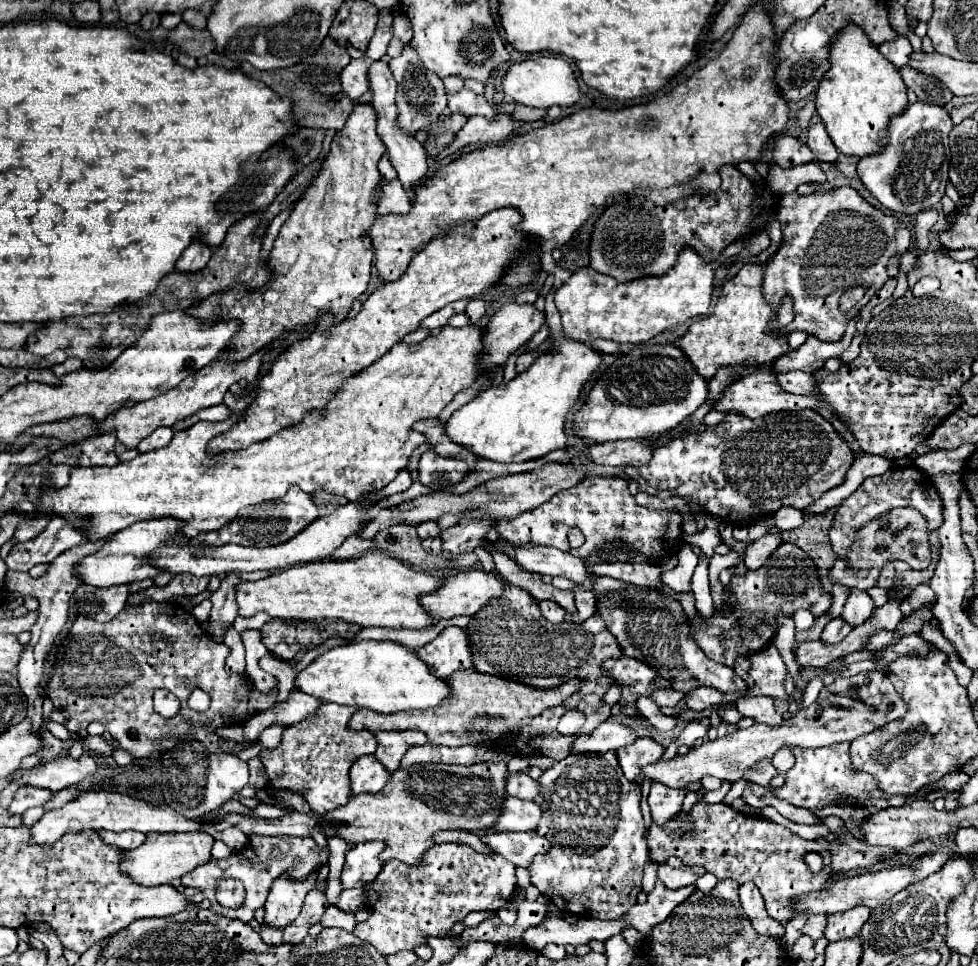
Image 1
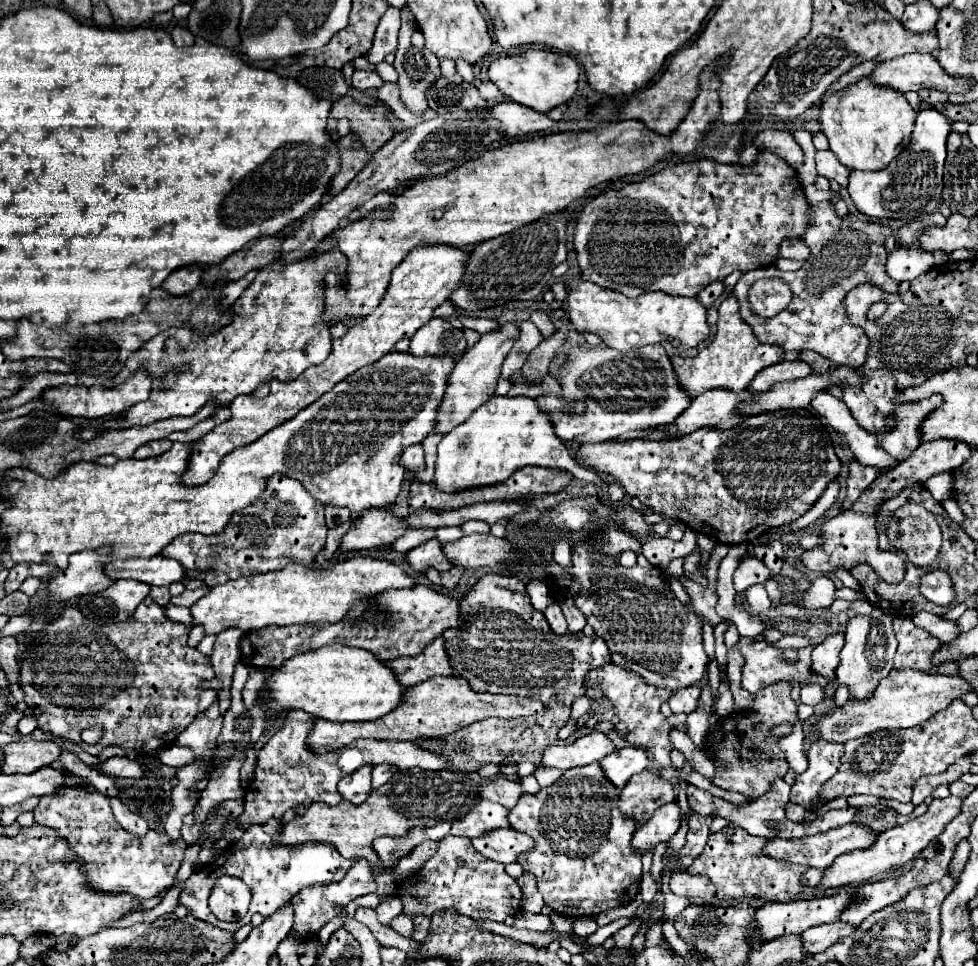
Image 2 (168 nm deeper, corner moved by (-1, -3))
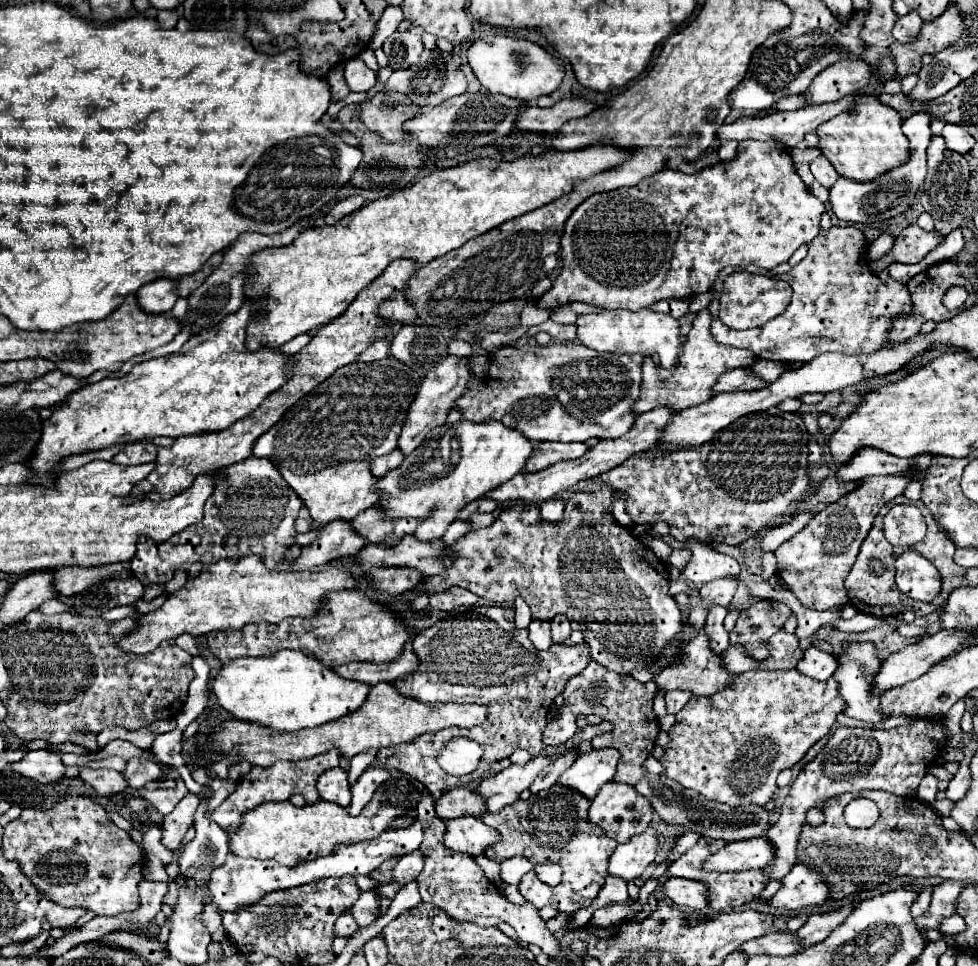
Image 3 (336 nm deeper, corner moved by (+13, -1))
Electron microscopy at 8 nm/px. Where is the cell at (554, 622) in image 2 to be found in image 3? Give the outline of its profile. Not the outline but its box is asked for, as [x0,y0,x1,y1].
[528,622,552,650]

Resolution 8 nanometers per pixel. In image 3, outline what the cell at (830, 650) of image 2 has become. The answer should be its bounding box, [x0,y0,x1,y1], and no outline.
[796,648,836,680]

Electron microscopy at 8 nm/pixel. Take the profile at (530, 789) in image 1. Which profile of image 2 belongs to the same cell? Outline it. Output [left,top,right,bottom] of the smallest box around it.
[480,778,522,808]

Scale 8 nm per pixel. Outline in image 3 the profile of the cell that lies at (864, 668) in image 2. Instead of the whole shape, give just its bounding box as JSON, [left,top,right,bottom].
[834,642,888,726]

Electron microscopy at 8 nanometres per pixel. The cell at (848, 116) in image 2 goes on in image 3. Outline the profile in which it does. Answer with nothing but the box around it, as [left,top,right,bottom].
[818,96,908,182]

